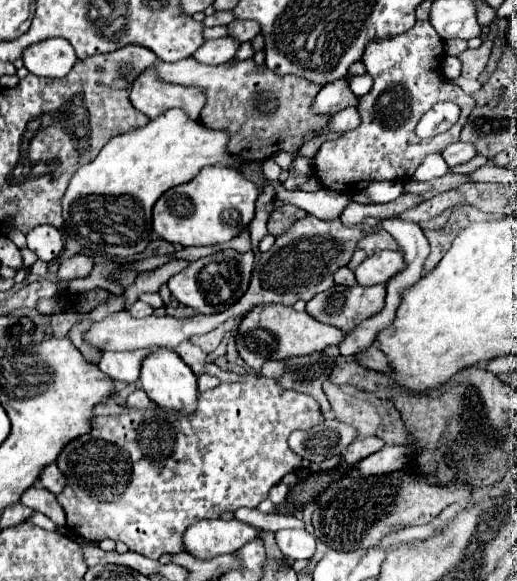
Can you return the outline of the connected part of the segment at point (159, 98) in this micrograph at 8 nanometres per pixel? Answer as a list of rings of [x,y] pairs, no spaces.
[[[147,69],[133,81],[129,101],[137,111],[147,115],[149,119],[155,119],[163,111],[175,107],[183,109],[189,115],[189,119],[197,119],[205,105],[205,95],[201,89],[195,87],[161,83],[157,75],[151,69]]]

